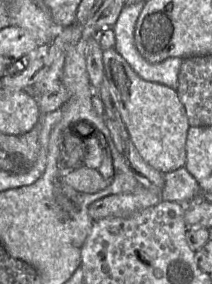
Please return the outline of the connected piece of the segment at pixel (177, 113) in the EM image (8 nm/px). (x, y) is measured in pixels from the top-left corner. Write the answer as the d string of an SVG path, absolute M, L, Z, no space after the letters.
M115 48L103 50L103 65L111 96L141 158L164 174L183 167L190 124L177 90L141 78Z

